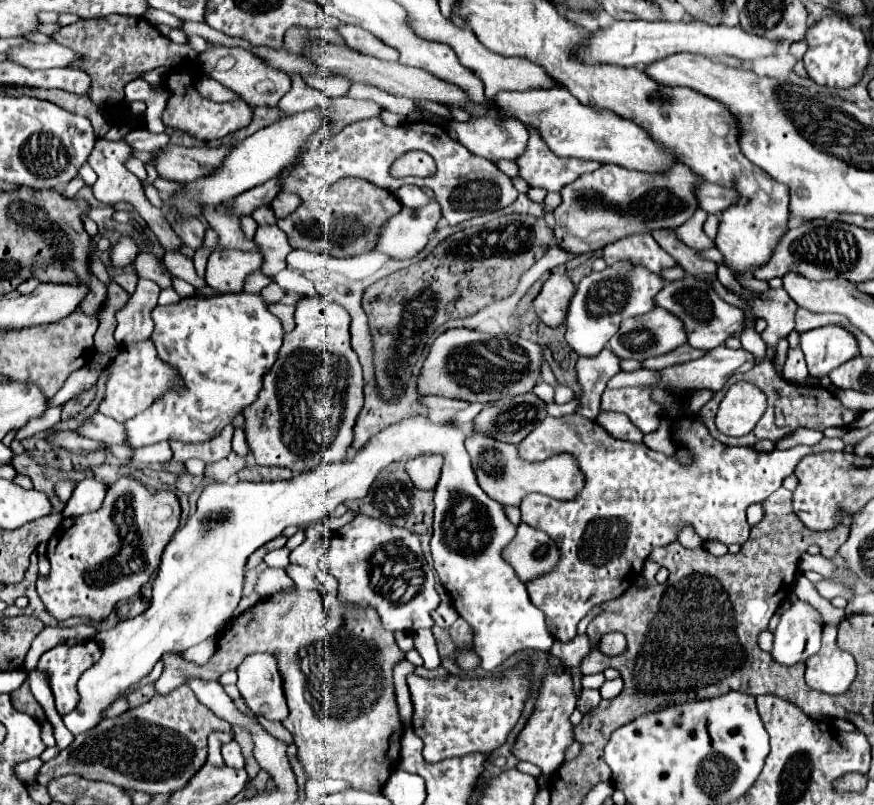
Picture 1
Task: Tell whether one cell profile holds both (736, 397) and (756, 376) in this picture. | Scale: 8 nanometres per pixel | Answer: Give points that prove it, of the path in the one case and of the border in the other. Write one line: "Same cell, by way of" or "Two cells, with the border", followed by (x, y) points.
Two cells, with the border (766, 395), (749, 381), (740, 381), (728, 389), (719, 407)

